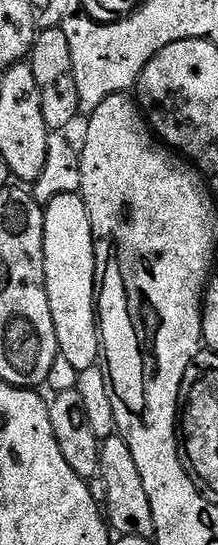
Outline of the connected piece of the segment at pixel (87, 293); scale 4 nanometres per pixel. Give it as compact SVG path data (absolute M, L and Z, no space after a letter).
M78 192L59 193L45 205L43 250L49 307L57 327L62 360L67 360L75 371L95 367L101 357L101 334L97 324L95 244L95 236L91 232L91 216Z

